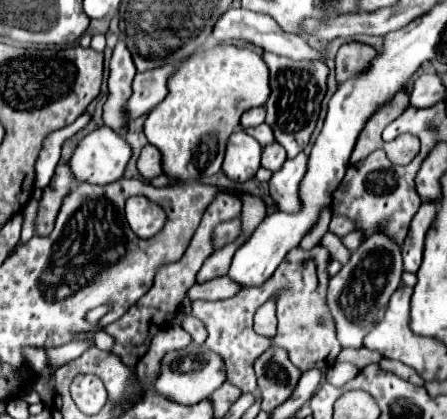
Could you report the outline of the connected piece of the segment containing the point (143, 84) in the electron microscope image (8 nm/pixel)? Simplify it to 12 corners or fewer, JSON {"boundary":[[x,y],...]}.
{"boundary":[[167,64],[135,76],[127,120],[149,114],[167,96]]}

